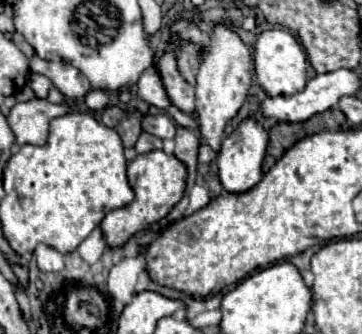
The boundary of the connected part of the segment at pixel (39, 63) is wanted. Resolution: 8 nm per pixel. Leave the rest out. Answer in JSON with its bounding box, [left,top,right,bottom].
[29,55,91,99]

